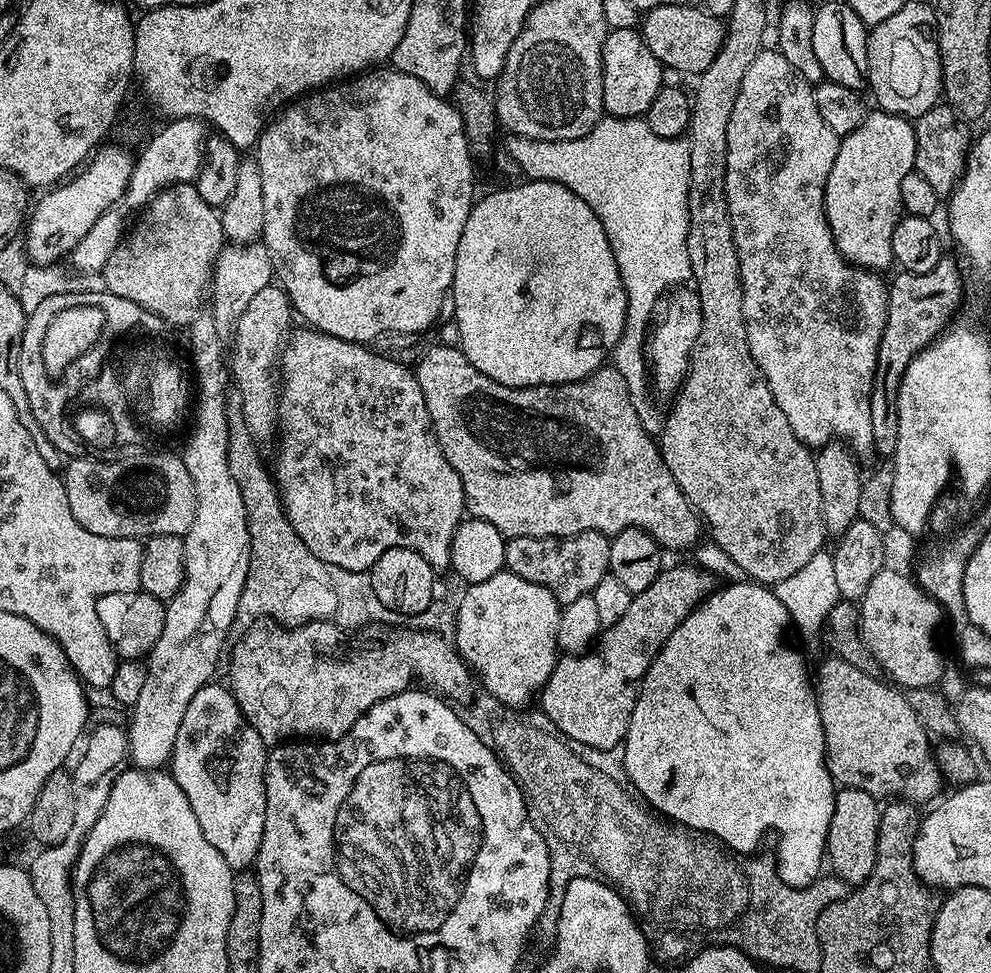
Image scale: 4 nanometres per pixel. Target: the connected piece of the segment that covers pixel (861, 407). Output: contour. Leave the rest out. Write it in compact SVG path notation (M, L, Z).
M762 50L758 54L758 58L754 58L754 62L750 62L750 70L746 70L746 74L742 78L740 93L734 102L734 108L730 110L730 124L726 130L726 162L724 163L724 189L726 190L726 206L730 214L730 226L734 234L734 246L736 253L740 259L740 285L742 286L742 302L744 303L744 321L748 324L748 341L750 342L750 354L752 360L760 369L760 373L764 375L764 381L770 386L770 394L774 394L774 398L778 402L778 406L782 410L782 414L786 414L786 422L790 422L790 430L794 430L794 434L804 444L813 450L819 450L827 444L833 442L843 442L857 454L863 452L871 453L873 451L872 443L874 442L874 430L870 422L870 394L872 393L872 379L874 378L874 370L876 369L876 355L878 354L878 346L882 342L882 334L884 327L888 321L888 288L879 280L875 271L867 268L857 267L855 264L849 264L844 259L844 255L836 248L836 243L832 237L832 231L828 225L828 219L824 213L824 187L830 178L830 170L834 166L834 158L840 149L841 137L834 134L834 130L830 130L830 126L826 126L826 121L823 120L822 114L818 114L818 106L814 102L814 88L808 81L804 80L794 70L794 66L790 66L790 62L786 62L786 58L782 58L782 54L778 50Z

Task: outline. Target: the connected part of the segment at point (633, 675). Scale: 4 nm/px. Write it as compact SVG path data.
M680 564L677 568L665 567L658 574L658 578L654 578L654 582L646 586L646 590L635 593L626 614L622 614L618 622L603 629L598 643L587 654L564 654L557 659L556 669L538 693L538 708L553 720L554 726L562 734L568 735L575 742L597 747L598 750L610 750L624 743L646 670L650 670L654 658L662 650L670 634L674 634L676 627L714 591L712 573L689 564Z

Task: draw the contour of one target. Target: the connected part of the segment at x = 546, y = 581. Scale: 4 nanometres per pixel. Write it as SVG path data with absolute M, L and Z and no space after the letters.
M583 532L577 536L514 536L511 537L504 545L504 563L507 571L518 574L522 578L526 578L530 582L534 582L538 586L546 586L546 590L550 590L555 594L556 599L560 601L561 605L574 602L574 598L582 598L587 596L594 590L594 586L598 586L598 582L602 582L602 578L609 575L608 563L610 562L610 539L602 532Z

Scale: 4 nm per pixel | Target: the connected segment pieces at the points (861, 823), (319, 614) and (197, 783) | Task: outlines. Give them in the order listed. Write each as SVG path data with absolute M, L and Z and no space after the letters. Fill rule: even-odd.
M841 787L834 798L834 814L830 818L826 860L831 871L848 886L859 886L871 874L878 855L878 834L882 808L877 797L866 790Z
M240 418L233 419L228 461L234 482L238 482L238 490L242 490L252 543L250 570L238 602L237 617L267 618L285 626L309 624L311 620L331 620L345 630L360 630L363 624L382 619L386 616L386 609L374 594L372 577L368 572L355 572L353 576L348 576L350 570L322 562L322 558L310 554L306 542L298 538L284 512L284 505L277 502L278 489L273 475L269 469L268 472L264 469L260 461L259 450L246 423ZM267 503L273 503L273 508L268 508Z
M209 682L190 698L186 715L174 741L170 771L182 786L206 842L226 858L234 870L248 870L255 865L266 826L266 782L264 767L269 749L248 725L244 711L223 683Z

